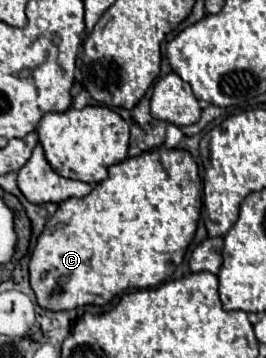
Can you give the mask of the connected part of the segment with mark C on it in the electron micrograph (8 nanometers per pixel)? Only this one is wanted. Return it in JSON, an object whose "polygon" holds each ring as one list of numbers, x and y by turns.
{"polygon":[[159,146,109,168,109,176,85,198,69,198,47,220,31,254,29,274,37,304,47,310,71,310,77,306,109,304,117,294,137,288,153,288,169,278,181,264,195,236,201,216,201,178,195,158,187,150]]}

